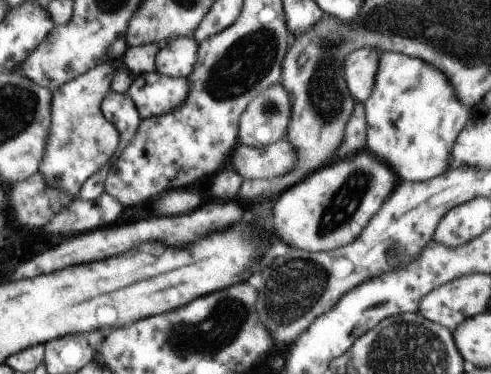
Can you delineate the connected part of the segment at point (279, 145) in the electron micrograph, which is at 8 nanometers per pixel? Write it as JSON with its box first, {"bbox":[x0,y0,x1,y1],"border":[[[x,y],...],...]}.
{"bbox":[228,140,296,180],"border":[[[278,140],[274,144],[254,148],[240,144],[228,160],[242,180],[274,180],[288,176],[296,168],[296,150],[288,140]]]}

